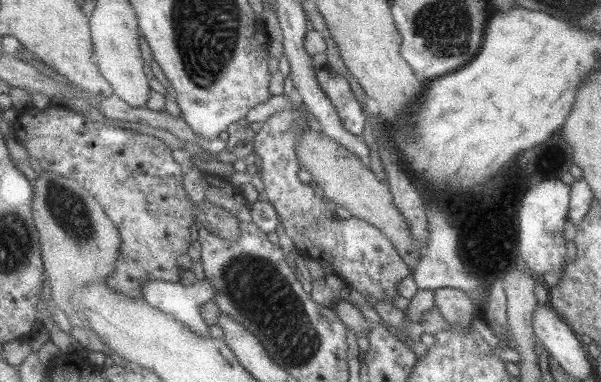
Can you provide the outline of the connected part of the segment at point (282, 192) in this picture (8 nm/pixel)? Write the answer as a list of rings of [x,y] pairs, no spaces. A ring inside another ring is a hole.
[[[282,110],[267,119],[260,131],[255,134],[254,153],[261,158],[264,183],[262,198],[271,202],[277,213],[281,216],[282,225],[286,234],[292,239],[294,245],[303,255],[319,261],[324,268],[332,267],[341,273],[345,283],[359,290],[363,295],[369,293],[373,301],[385,300],[392,303],[392,297],[397,295],[396,285],[404,277],[411,275],[410,267],[402,260],[397,248],[391,240],[378,228],[359,219],[343,219],[327,208],[326,199],[320,194],[316,186],[303,184],[299,180],[301,162],[295,156],[295,146],[298,142],[296,133],[306,130],[310,126],[306,123],[306,116],[297,110]]]

